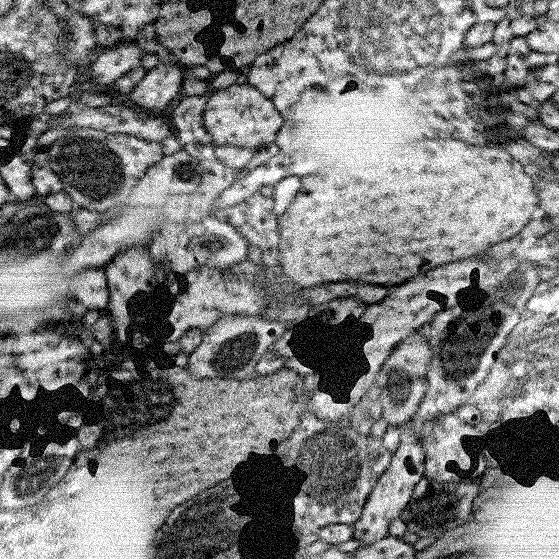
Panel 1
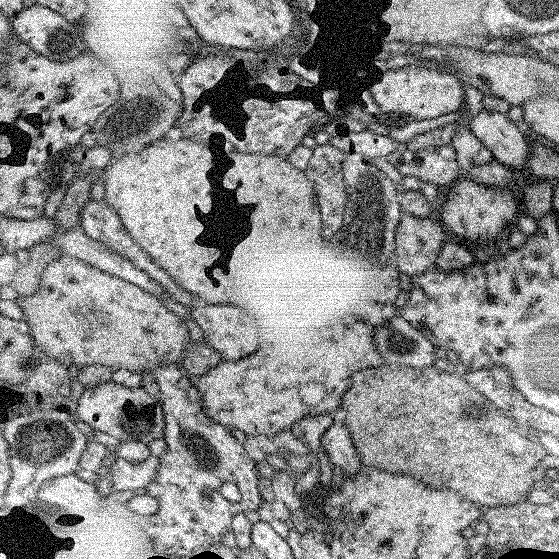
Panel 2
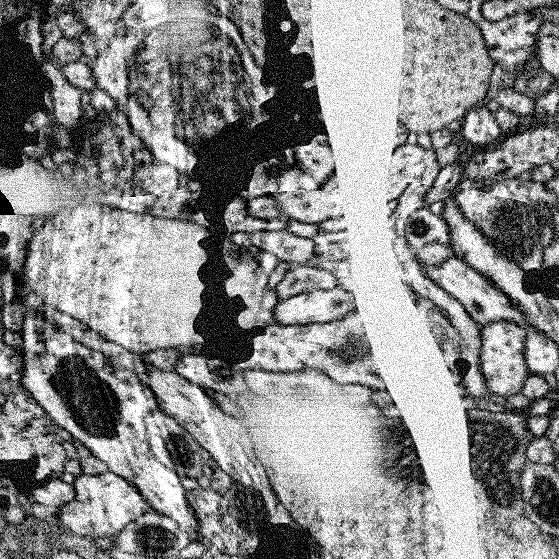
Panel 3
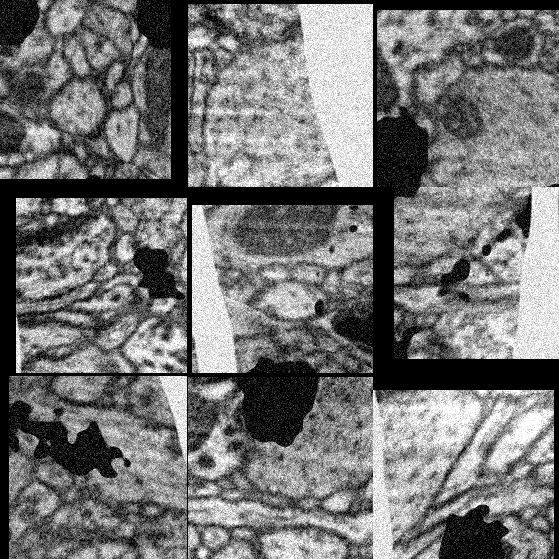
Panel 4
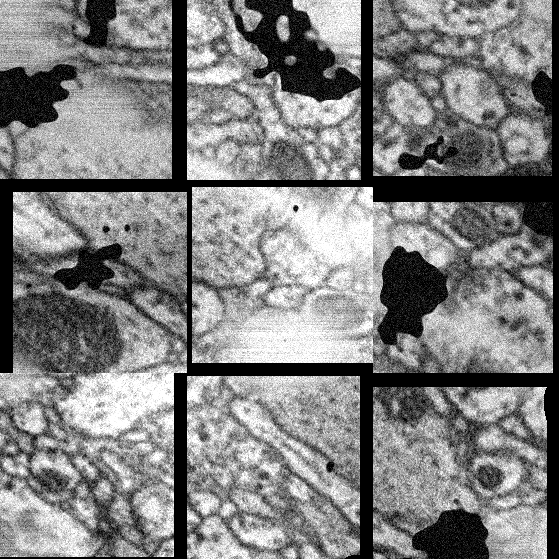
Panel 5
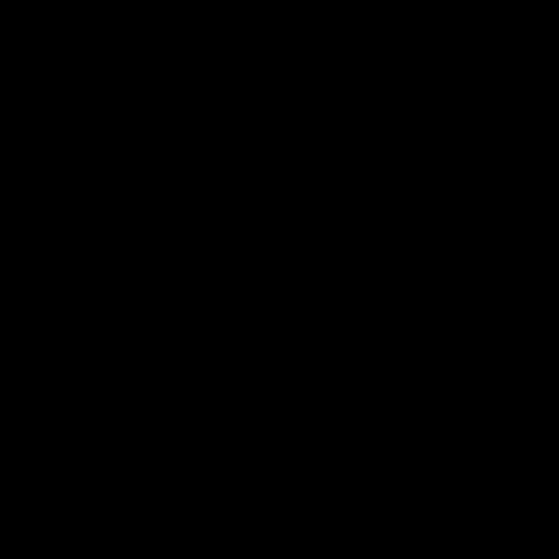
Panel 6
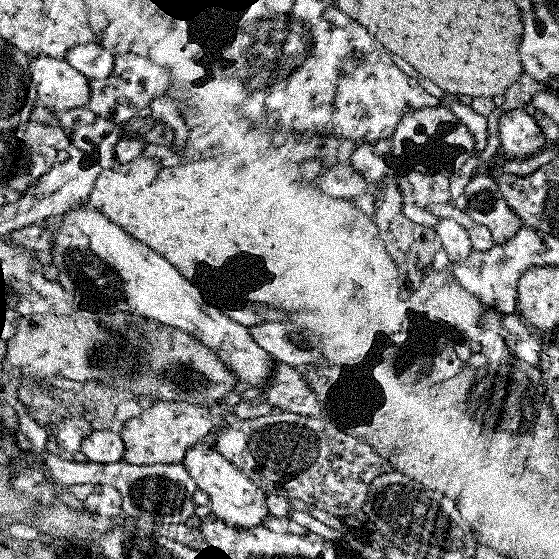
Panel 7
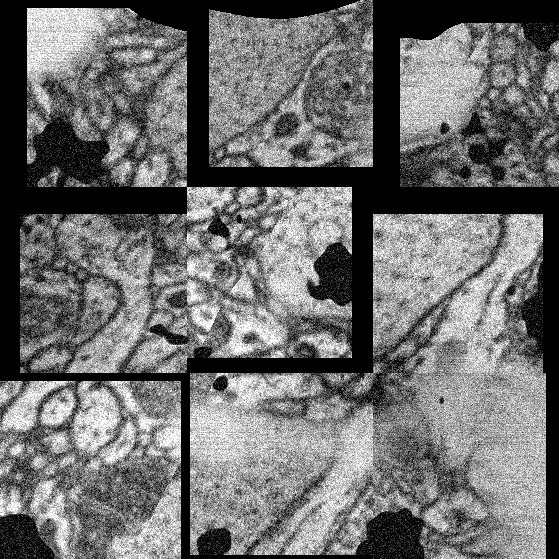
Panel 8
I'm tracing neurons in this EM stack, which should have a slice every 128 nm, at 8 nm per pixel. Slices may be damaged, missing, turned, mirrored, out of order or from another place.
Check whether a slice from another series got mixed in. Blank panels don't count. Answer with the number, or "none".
none

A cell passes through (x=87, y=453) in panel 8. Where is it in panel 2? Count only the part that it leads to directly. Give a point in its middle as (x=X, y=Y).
(x=473, y=211)

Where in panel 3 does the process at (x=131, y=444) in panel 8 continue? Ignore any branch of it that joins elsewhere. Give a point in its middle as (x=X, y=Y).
(x=340, y=250)

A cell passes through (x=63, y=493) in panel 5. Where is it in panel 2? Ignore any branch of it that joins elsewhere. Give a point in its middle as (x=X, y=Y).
(x=127, y=476)

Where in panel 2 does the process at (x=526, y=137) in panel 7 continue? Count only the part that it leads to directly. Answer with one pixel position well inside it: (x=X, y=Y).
(x=507, y=143)

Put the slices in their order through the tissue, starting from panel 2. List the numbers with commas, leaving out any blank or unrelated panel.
2, 4, 5, 7, 1, 3, 8

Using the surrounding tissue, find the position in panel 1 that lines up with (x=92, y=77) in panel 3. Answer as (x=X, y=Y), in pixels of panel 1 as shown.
(x=483, y=26)

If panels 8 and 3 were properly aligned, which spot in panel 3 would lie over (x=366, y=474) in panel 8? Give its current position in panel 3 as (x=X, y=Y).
(x=242, y=492)

